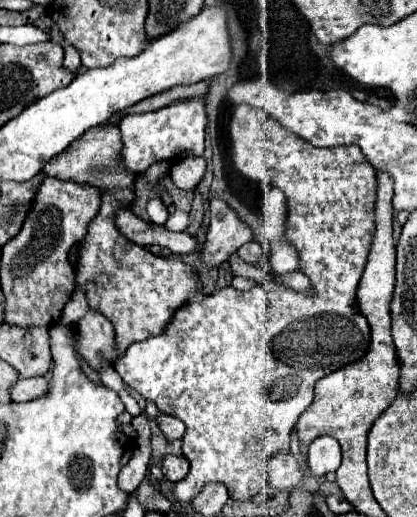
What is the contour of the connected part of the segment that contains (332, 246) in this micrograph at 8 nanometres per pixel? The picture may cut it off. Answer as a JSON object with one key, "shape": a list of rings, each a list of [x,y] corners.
{"shape":[[[238,105],[234,109],[232,121],[230,121],[230,139],[234,139],[234,143],[232,143],[234,145],[232,147],[234,165],[244,177],[257,182],[262,191],[271,187],[278,187],[280,191],[284,191],[286,203],[288,203],[288,219],[286,219],[284,237],[296,249],[296,253],[300,257],[300,271],[310,277],[316,293],[314,295],[296,293],[292,289],[282,289],[276,283],[254,285],[248,291],[236,291],[232,287],[224,287],[214,295],[206,295],[202,301],[190,299],[186,305],[182,305],[174,313],[172,321],[166,325],[166,329],[160,335],[144,339],[142,343],[132,343],[126,349],[126,353],[116,361],[114,369],[118,371],[118,375],[122,377],[122,381],[128,387],[136,389],[144,399],[154,401],[160,411],[170,413],[174,417],[180,417],[184,421],[186,437],[182,437],[182,453],[190,461],[190,473],[186,475],[186,479],[182,479],[182,481],[186,481],[186,497],[196,497],[202,491],[202,487],[208,485],[208,483],[254,481],[254,485],[266,485],[266,465],[268,465],[268,461],[270,461],[270,457],[274,453],[290,449],[290,433],[292,433],[300,413],[304,409],[308,409],[308,405],[312,403],[314,383],[320,377],[326,377],[336,369],[342,369],[342,367],[346,367],[350,363],[356,363],[362,355],[366,355],[366,351],[370,347],[370,325],[368,325],[366,317],[360,315],[354,309],[354,301],[356,301],[356,287],[358,287],[358,281],[360,281],[360,277],[364,273],[368,249],[370,249],[372,235],[374,235],[374,203],[376,203],[376,171],[374,171],[374,167],[366,161],[366,157],[362,155],[358,145],[342,145],[342,147],[318,149],[318,147],[310,145],[308,141],[300,139],[298,135],[294,135],[292,131],[288,131],[286,127],[282,127],[276,119],[266,115],[262,109],[252,107],[252,105]]]}

